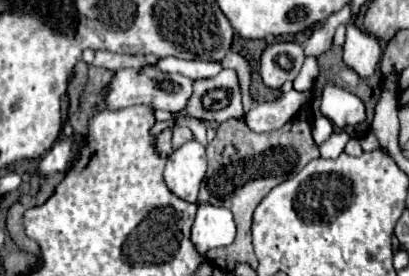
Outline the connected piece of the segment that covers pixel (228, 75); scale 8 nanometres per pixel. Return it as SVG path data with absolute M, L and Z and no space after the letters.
M223 69L219 75L195 81L193 97L187 107L173 117L189 115L195 119L217 119L219 123L229 119L243 119L241 87L235 69Z

